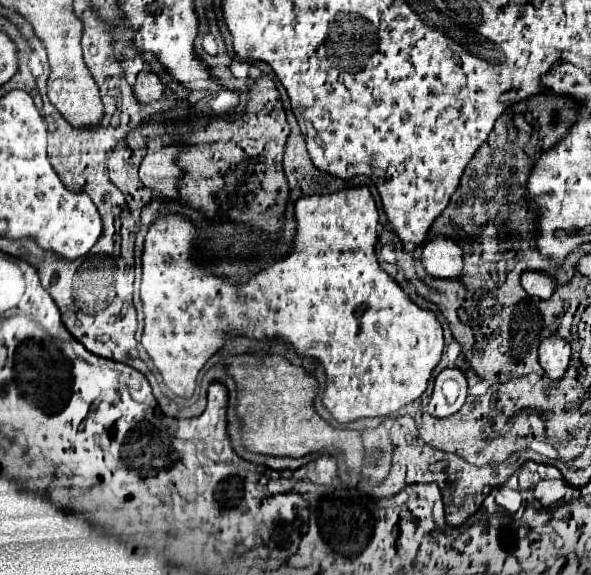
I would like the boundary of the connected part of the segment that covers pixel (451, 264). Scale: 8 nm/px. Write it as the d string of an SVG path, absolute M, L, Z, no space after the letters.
M434 236L422 248L422 264L428 276L442 280L456 280L462 276L464 250L448 236Z

